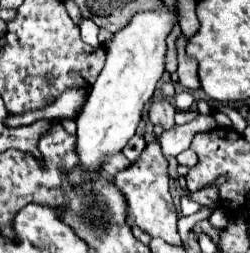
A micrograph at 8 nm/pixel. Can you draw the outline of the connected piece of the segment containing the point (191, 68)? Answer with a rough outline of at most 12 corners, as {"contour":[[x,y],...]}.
{"contour":[[185,36],[177,38],[181,86],[199,88],[197,62],[185,54]]}

